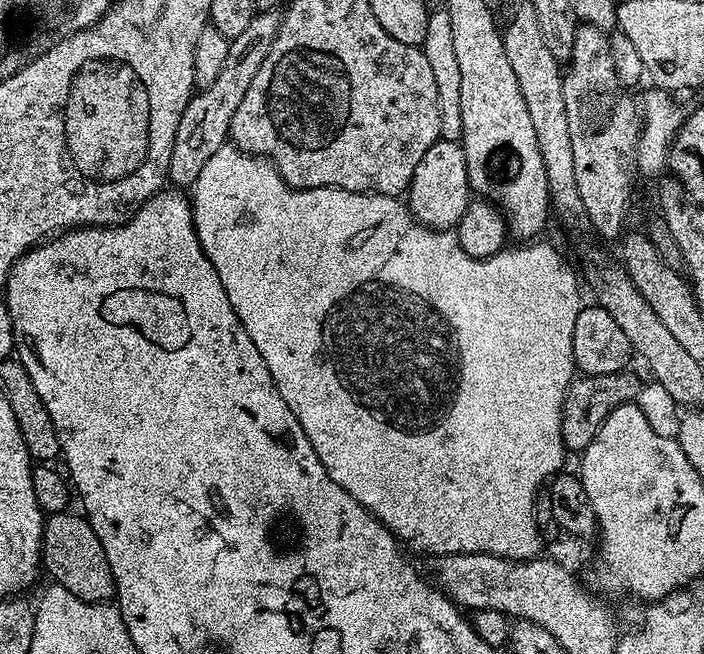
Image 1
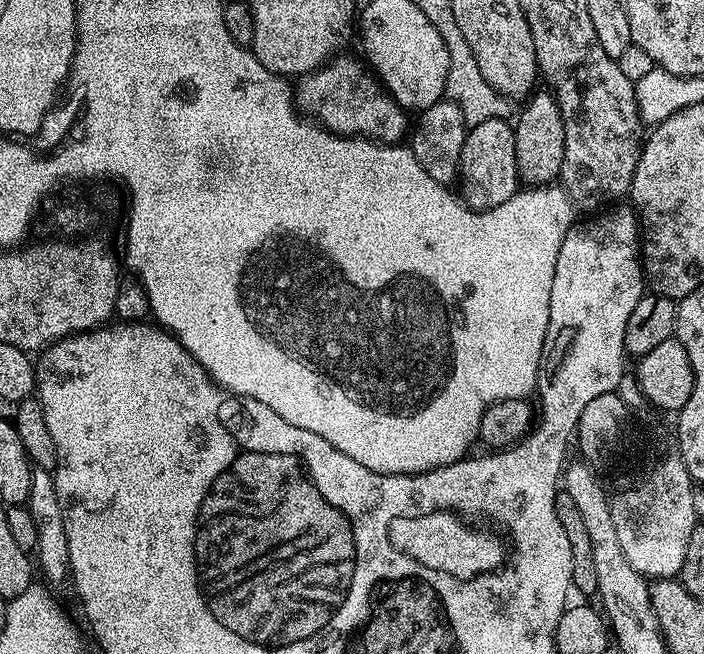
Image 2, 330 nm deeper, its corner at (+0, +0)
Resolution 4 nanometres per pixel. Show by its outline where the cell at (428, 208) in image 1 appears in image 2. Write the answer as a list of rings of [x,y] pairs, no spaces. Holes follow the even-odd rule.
[[[490,118],[490,122],[469,127],[468,137],[462,142],[458,165],[459,195],[469,208],[485,212],[487,208],[502,206],[502,202],[506,202],[506,198],[510,198],[518,190],[515,133],[515,127],[508,120],[498,118]]]

